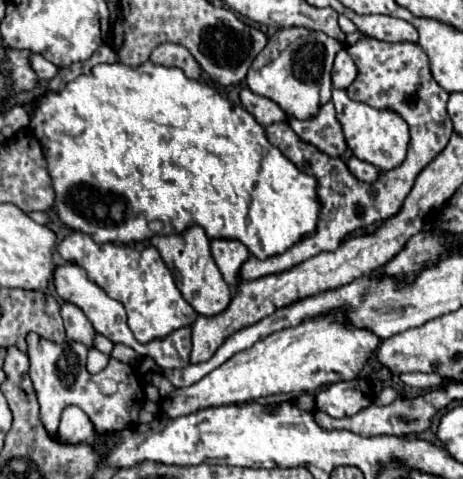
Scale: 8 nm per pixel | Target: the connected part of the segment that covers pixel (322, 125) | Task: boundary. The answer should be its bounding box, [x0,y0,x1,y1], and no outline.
[288,101,348,157]

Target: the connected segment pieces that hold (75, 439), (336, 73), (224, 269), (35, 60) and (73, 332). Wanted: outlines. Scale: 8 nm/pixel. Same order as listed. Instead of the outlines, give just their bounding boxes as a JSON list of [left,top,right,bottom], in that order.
[[60,407,98,443],[332,49,358,89],[212,239,250,289],[32,55,58,81],[60,303,96,349]]

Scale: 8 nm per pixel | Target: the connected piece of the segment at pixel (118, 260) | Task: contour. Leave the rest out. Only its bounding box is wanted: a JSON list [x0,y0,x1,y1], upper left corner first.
[58,231,198,343]

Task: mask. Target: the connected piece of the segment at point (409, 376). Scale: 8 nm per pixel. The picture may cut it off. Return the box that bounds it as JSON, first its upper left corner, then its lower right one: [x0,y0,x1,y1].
[400,373,442,389]

